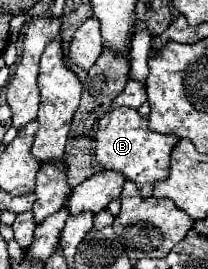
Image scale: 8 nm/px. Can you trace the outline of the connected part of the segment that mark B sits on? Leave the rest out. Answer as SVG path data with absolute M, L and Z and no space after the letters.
M118 107L106 113L98 121L96 131L96 159L98 165L106 171L116 171L124 175L128 181L134 181L140 195L148 199L152 195L152 183L162 181L168 177L170 171L170 153L176 145L178 137L174 135L160 135L148 129L148 119L144 119L138 111L128 107Z

